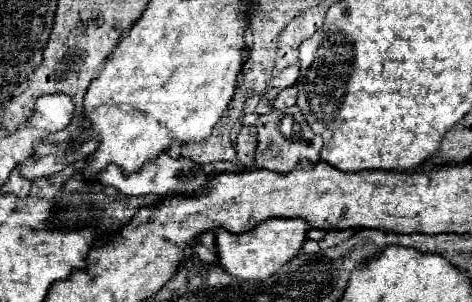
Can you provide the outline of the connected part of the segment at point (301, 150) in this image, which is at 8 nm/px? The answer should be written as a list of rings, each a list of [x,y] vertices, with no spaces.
[[[297,106],[283,108],[283,110],[271,110],[269,114],[263,114],[257,120],[259,130],[259,142],[255,148],[255,166],[273,170],[273,172],[289,172],[295,168],[299,160],[319,162],[319,150],[323,146],[323,140],[319,134],[311,132],[309,124],[305,122],[301,110]]]

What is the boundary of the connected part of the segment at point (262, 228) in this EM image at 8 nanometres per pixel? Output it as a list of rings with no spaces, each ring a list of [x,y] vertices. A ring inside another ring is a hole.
[[[267,218],[261,224],[257,224],[257,228],[243,234],[233,234],[223,228],[217,228],[215,230],[217,264],[239,280],[267,280],[283,264],[287,264],[291,258],[299,254],[301,244],[307,238],[307,230],[309,224],[299,218]]]

